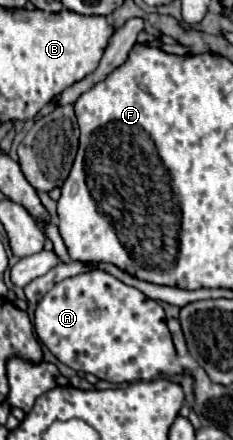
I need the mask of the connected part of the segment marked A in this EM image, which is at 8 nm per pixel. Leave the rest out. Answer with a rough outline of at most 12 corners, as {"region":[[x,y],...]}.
{"region":[[108,272],[62,280],[36,334],[120,384],[184,374],[164,310]]}

